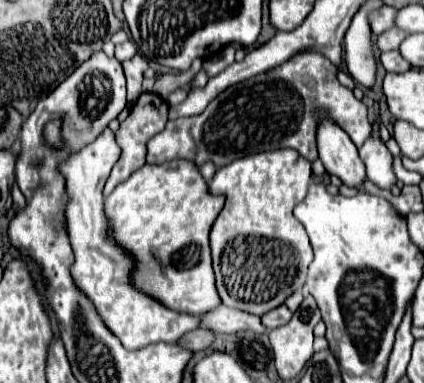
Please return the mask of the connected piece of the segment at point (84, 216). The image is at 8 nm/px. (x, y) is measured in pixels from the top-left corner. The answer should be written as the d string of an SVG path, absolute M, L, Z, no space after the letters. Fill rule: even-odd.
M106 128L92 144L88 144L78 154L72 154L62 166L62 174L66 174L66 188L68 188L68 210L66 210L66 222L68 222L68 234L70 244L76 256L76 262L72 266L72 276L76 286L92 298L98 314L106 322L106 326L120 338L124 348L138 350L148 344L156 342L178 342L182 334L196 330L198 322L202 322L200 316L182 314L176 310L166 308L156 298L148 296L146 292L136 290L132 274L136 270L134 256L118 246L108 230L110 222L104 212L104 196L102 188L106 184L106 178L110 176L112 166L120 158L120 146L116 142L116 136L110 128Z

